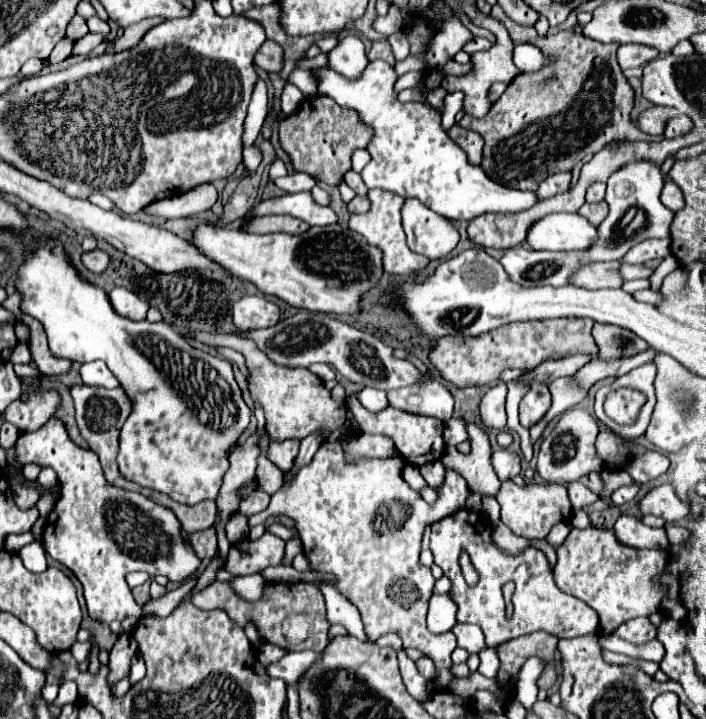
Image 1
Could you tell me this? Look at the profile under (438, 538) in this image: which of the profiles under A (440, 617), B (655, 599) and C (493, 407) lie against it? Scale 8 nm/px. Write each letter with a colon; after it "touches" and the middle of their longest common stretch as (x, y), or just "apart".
A: touches (456, 606)
B: touches (577, 599)
C: apart

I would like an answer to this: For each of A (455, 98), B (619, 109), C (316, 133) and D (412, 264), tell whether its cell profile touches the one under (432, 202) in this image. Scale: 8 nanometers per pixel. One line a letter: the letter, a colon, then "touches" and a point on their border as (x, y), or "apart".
A: touches (441, 124)
B: touches (502, 183)
C: touches (354, 110)
D: touches (387, 191)

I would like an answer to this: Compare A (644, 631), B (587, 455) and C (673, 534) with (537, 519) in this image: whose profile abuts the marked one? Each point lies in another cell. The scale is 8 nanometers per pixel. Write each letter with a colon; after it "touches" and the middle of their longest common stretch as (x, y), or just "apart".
A: apart
B: touches (556, 482)
C: apart

